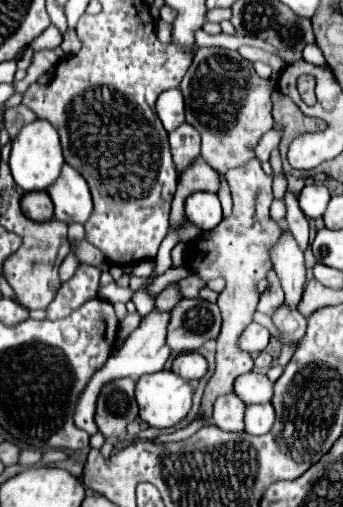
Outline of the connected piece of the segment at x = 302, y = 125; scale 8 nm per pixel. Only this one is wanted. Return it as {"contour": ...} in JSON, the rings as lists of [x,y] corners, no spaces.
{"contour":[[[273,94],[271,100],[273,100],[273,118],[277,124],[283,126],[283,140],[279,146],[281,160],[283,160],[283,172],[293,174],[293,176],[313,176],[313,170],[311,172],[297,172],[289,166],[287,148],[301,134],[323,131],[325,129],[324,122],[299,112],[299,108],[293,106],[293,102],[283,94]]]}

